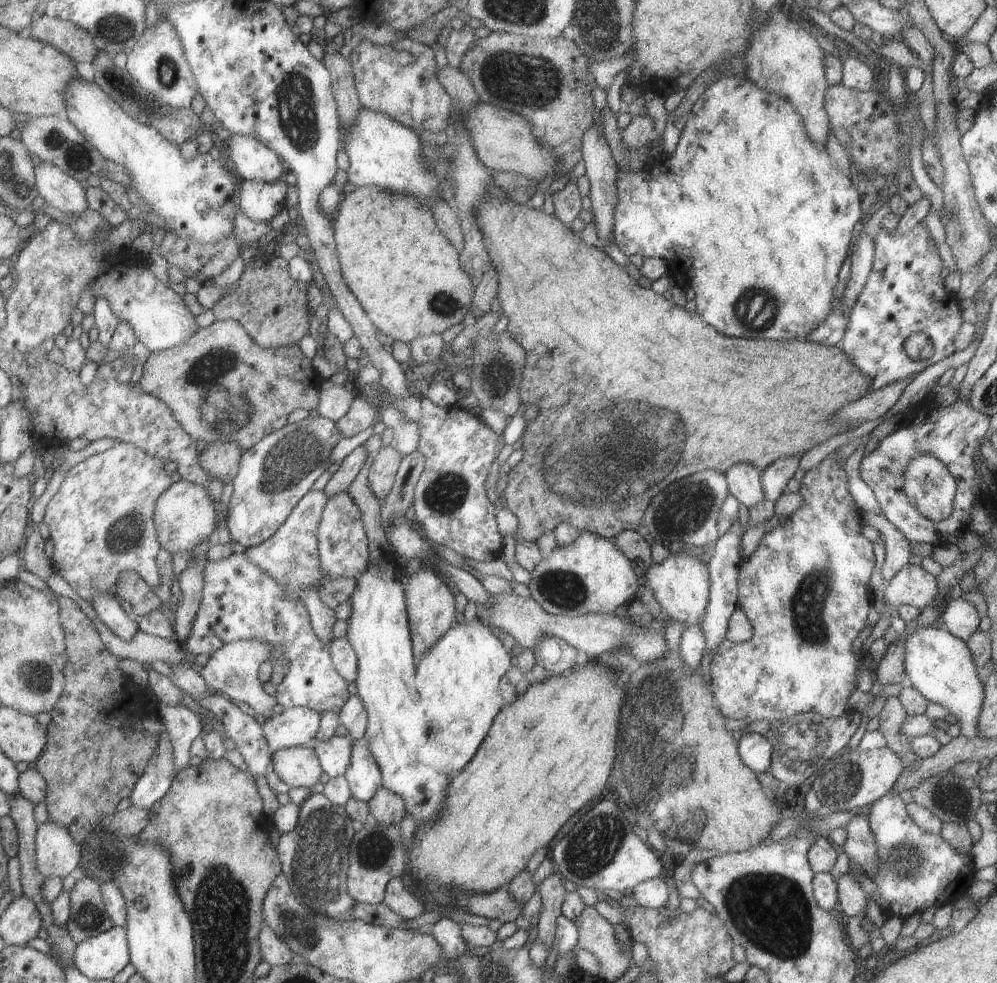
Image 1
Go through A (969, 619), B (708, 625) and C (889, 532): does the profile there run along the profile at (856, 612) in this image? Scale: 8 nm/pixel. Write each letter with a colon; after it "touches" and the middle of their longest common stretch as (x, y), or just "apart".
A: apart
B: touches (737, 582)
C: touches (860, 515)

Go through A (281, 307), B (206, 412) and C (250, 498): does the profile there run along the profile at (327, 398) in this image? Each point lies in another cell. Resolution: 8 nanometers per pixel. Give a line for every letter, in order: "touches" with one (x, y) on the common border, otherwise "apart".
A: apart
B: touches (318, 394)
C: touches (325, 417)

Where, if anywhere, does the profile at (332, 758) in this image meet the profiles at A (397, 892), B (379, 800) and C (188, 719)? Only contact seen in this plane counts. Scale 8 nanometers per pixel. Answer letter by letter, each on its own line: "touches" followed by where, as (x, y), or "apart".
A: apart
B: apart
C: apart

